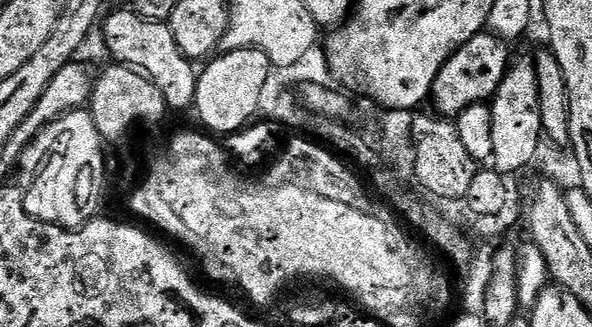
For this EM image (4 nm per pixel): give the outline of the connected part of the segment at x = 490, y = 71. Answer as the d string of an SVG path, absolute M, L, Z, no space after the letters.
M493 34L475 36L462 45L436 76L430 97L431 103L436 103L435 111L445 118L455 118L470 106L491 101L500 88L502 78L508 73L510 55L507 47L509 45L503 39Z

